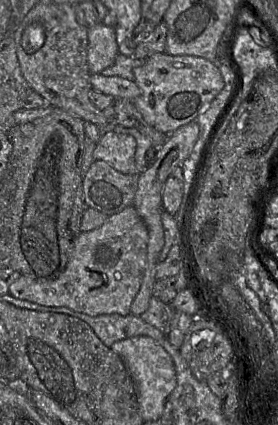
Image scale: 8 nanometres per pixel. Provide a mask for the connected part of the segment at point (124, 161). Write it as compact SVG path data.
M113 130L103 133L93 151L94 160L103 160L123 174L138 174L134 154L136 141L133 136Z

